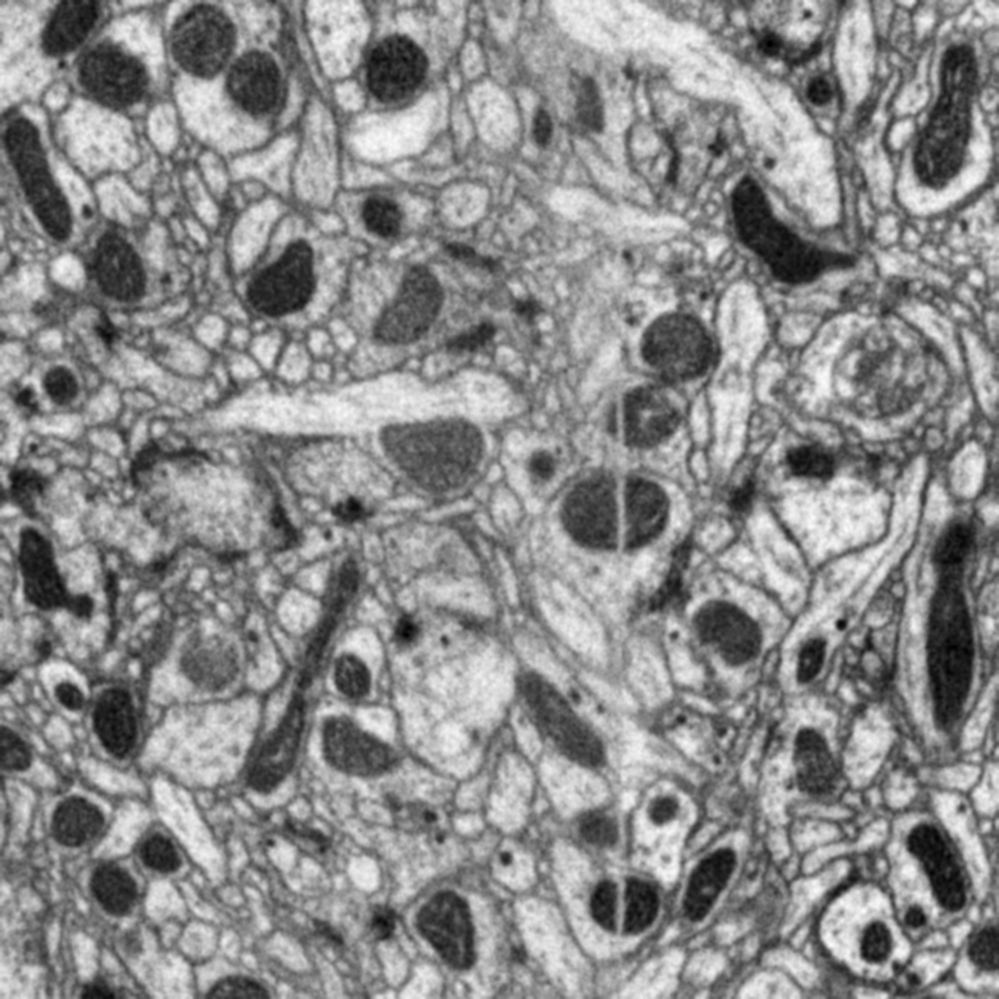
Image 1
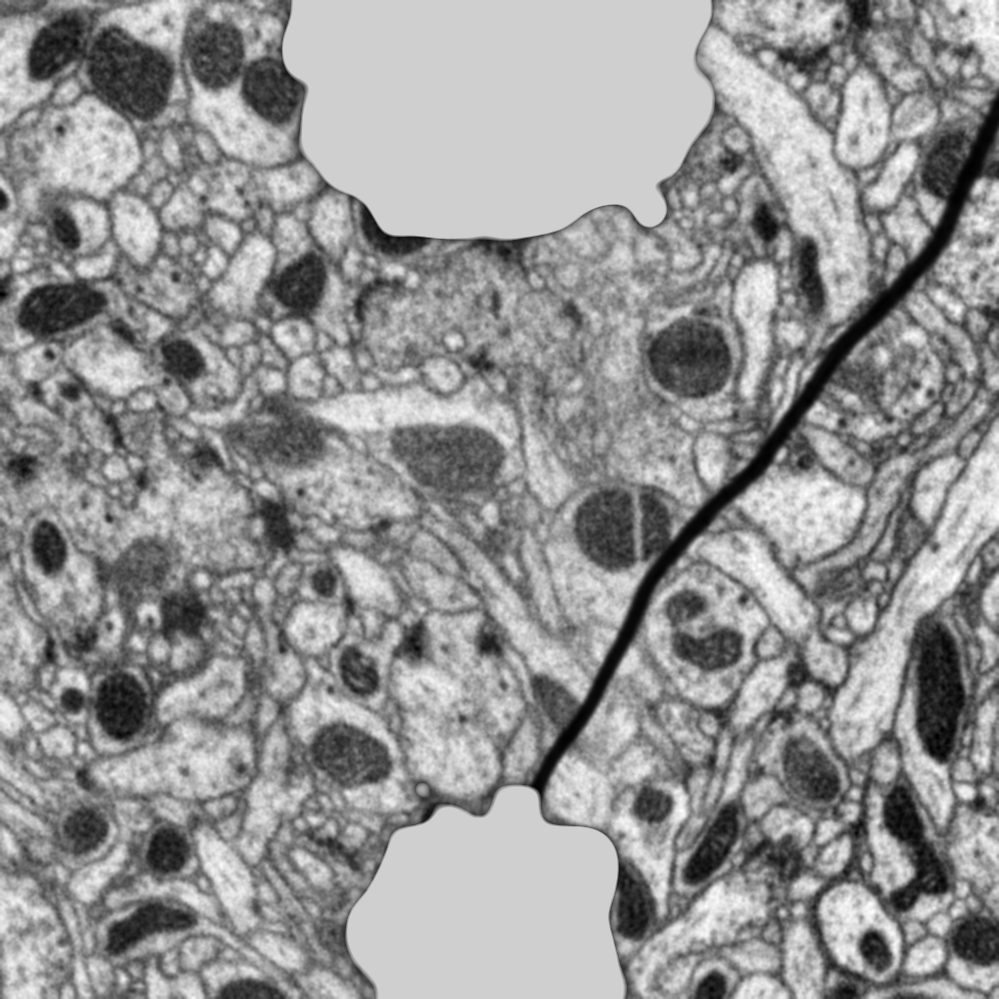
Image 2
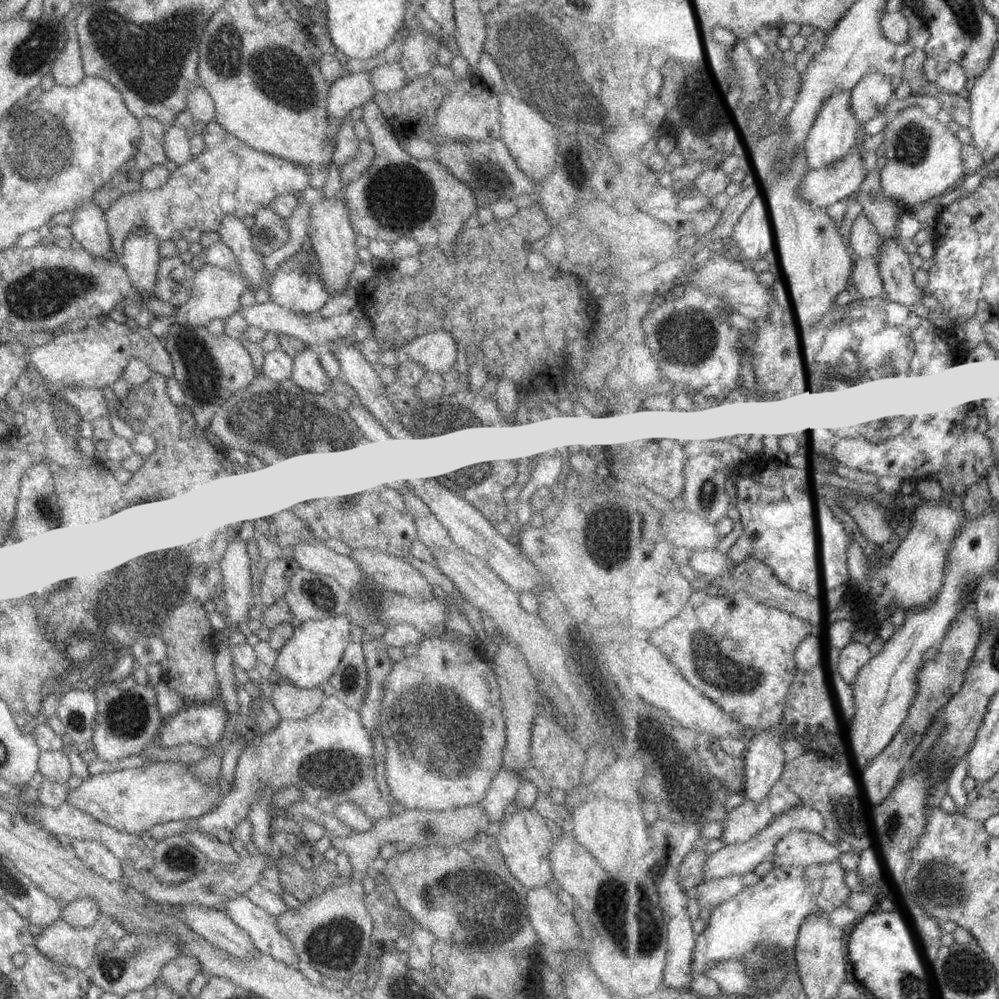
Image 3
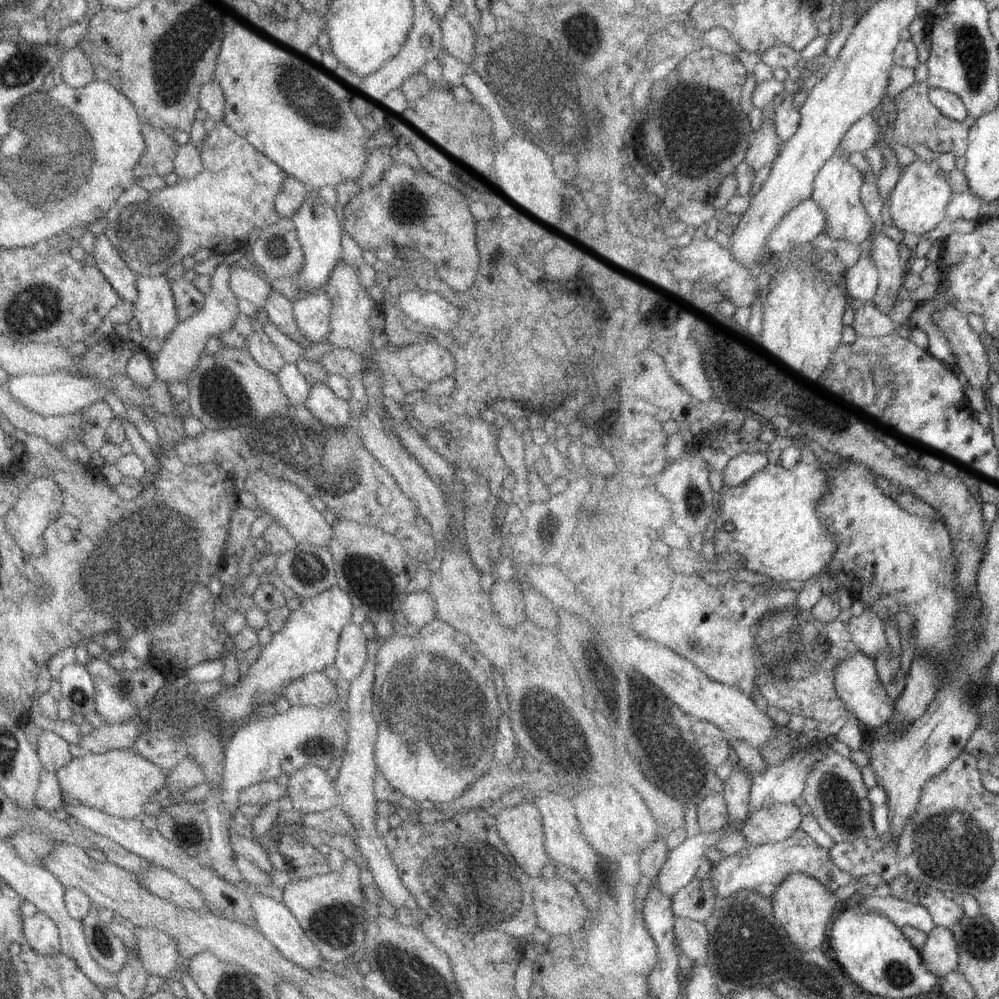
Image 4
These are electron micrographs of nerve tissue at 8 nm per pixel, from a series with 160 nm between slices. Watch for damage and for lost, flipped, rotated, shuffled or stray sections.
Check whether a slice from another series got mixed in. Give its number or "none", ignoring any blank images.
none

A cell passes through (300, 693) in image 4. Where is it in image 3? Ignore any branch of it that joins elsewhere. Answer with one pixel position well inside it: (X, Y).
(290, 703)

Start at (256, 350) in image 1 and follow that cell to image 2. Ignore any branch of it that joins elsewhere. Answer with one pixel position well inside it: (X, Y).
(295, 336)

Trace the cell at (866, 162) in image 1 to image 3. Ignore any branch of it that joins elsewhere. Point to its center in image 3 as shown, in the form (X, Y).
(883, 212)

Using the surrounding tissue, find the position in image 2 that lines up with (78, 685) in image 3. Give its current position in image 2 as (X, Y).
(76, 662)

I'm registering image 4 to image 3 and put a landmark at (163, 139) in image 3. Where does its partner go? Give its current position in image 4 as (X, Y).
(170, 145)

